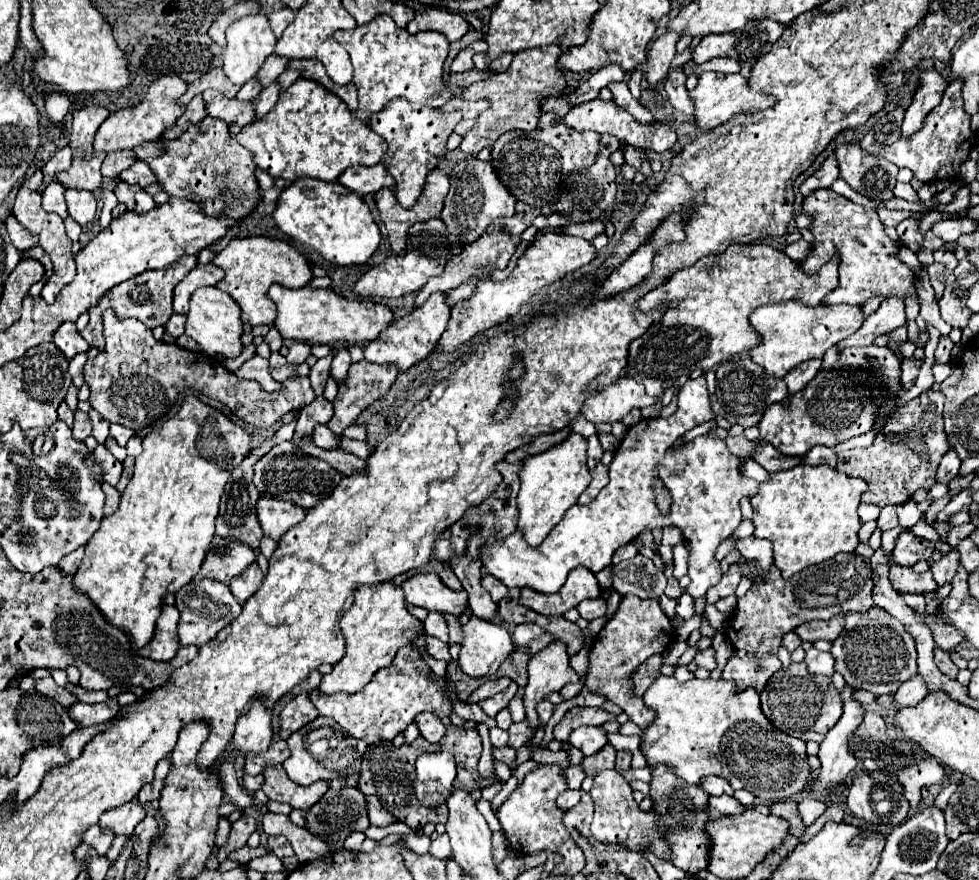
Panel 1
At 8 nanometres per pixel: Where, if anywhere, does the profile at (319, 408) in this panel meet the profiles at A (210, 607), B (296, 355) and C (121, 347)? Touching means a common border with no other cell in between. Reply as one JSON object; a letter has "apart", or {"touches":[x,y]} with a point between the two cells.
{"A":"apart","B":"apart","C":{"touches":[308,403]}}

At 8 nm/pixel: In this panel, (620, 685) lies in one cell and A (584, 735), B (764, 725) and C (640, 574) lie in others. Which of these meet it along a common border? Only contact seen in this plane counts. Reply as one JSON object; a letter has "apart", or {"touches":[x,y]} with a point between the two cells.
{"A":"apart","B":{"touches":[652,709]},"C":{"touches":[640,597]}}

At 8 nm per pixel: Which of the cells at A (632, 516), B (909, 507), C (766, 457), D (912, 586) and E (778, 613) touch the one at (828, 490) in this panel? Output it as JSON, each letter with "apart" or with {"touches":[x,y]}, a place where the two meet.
{"A":{"touches":[756,492]},"B":"apart","C":{"touches":[786,469]},"D":"apart","E":{"touches":[809,565]}}

